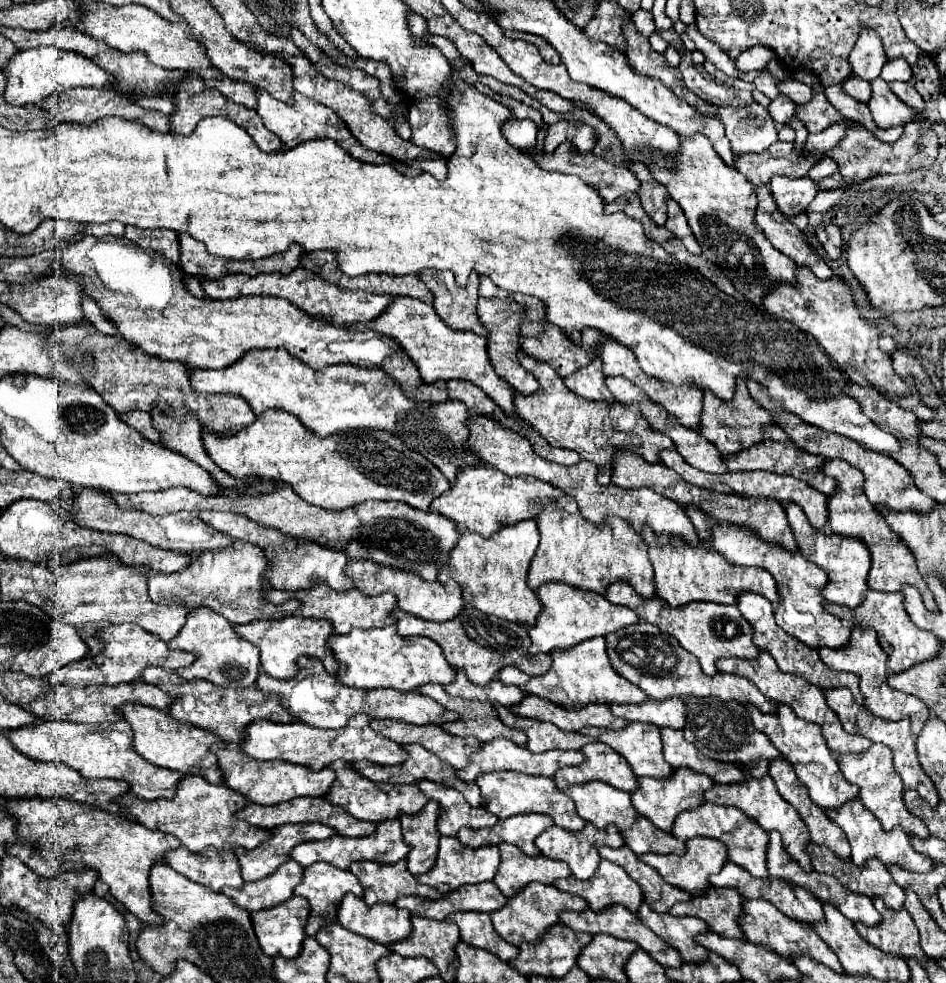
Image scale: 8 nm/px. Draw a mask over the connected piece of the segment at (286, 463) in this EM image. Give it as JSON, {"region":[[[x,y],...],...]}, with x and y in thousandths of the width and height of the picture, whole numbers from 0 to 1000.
{"region":[[[281,418],[249,443],[233,445],[214,436],[220,463],[245,485],[285,485],[304,491],[319,508],[342,518],[366,518],[395,508],[427,510],[450,520],[459,506],[476,499],[476,489],[444,461],[406,438],[374,436],[338,447],[302,418]]]}

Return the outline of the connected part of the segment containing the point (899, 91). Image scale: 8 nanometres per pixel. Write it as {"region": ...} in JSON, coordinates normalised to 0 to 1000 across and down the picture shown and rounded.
{"region":[[[941,82],[939,84],[939,89],[960,107],[960,109],[964,109],[964,111],[968,111],[968,113],[975,113],[977,111],[977,101],[975,101],[975,97],[966,91],[966,86],[964,84],[953,84],[953,82]]]}

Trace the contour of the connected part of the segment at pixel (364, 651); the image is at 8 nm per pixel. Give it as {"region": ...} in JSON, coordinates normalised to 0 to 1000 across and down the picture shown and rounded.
{"region":[[[419,636],[404,640],[372,640],[368,646],[351,646],[349,658],[359,672],[357,691],[378,701],[421,701],[442,703],[450,695],[474,697],[482,689],[482,681],[474,677],[467,660],[452,648],[421,648]]]}

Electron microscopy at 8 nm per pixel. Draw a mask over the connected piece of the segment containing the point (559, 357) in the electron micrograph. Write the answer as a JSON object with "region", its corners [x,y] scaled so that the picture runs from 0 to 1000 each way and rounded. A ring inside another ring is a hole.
{"region":[[[575,331],[573,343],[552,343],[552,355],[569,367],[579,369],[592,384],[600,384],[603,379],[624,371],[632,363],[632,355],[636,349],[636,337],[619,335],[615,341],[615,351],[609,351],[600,341],[586,331]]]}

